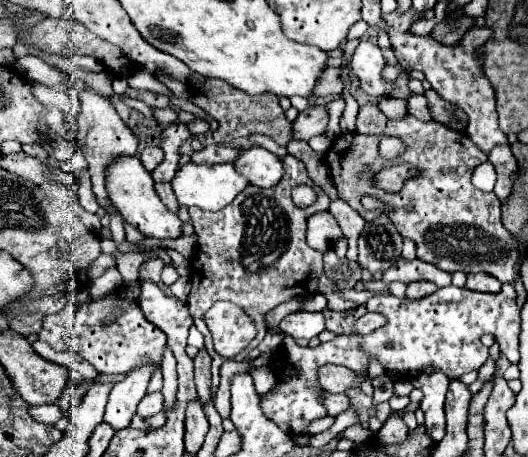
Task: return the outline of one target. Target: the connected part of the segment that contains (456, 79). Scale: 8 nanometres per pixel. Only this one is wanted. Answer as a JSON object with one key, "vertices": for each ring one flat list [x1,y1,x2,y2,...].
{"vertices":[[486,26,484,28,472,28,464,34,464,38,460,40,460,44,456,48,446,48,444,44,432,40,430,36,414,36,408,32,394,32,392,28,388,30,392,50,398,56,398,64,406,70,410,70,410,68,420,70,426,76,426,80,432,84,432,88,444,100,448,100,450,104,454,104,466,112,466,116,468,116,466,134,486,154,494,146,508,144,506,134,498,128,498,114,496,114,496,100,494,100,492,86,482,72,480,60,474,54,474,50,478,46,482,46,490,38,490,34,492,32,488,32]]}

